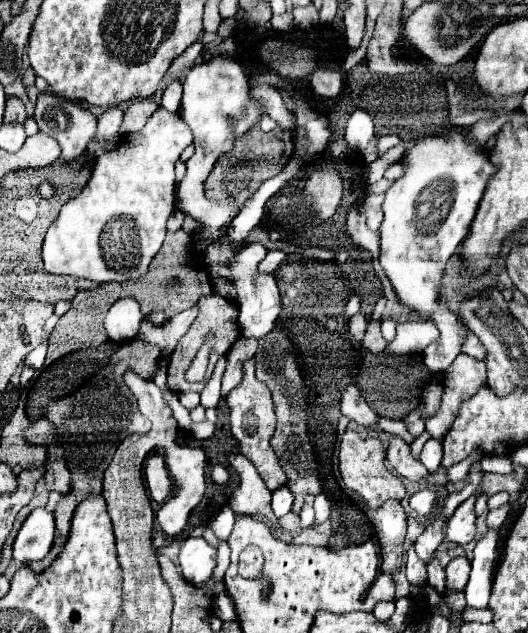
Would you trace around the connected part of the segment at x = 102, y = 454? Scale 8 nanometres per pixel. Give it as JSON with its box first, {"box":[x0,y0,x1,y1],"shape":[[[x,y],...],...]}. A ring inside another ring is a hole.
{"box":[28,339,162,573],"shape":[[[134,339],[126,345],[122,345],[118,349],[118,353],[114,355],[114,361],[108,363],[108,367],[102,369],[94,379],[90,379],[84,385],[84,389],[70,395],[70,399],[60,399],[58,403],[50,403],[46,417],[54,423],[54,427],[58,431],[58,439],[66,439],[70,435],[68,467],[72,473],[72,491],[56,507],[56,513],[54,513],[56,515],[56,539],[54,539],[54,545],[52,545],[48,557],[28,565],[34,573],[46,571],[46,567],[50,567],[52,561],[62,551],[62,547],[68,539],[68,533],[70,533],[70,521],[72,521],[76,507],[88,495],[102,493],[102,475],[104,475],[106,467],[110,465],[112,455],[118,449],[118,445],[132,433],[148,433],[150,431],[150,421],[138,411],[136,397],[124,385],[122,375],[124,375],[124,371],[128,371],[132,367],[156,369],[160,359],[162,359],[162,353],[158,347],[144,343],[140,339],[138,341]]]}

